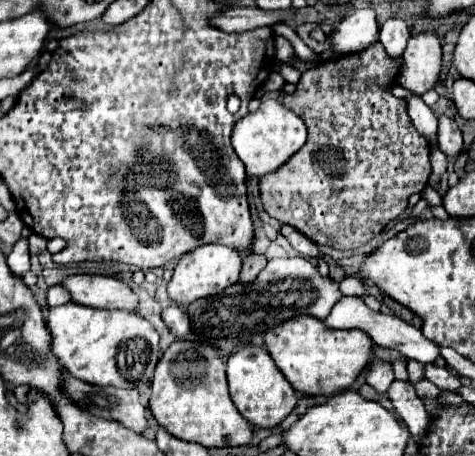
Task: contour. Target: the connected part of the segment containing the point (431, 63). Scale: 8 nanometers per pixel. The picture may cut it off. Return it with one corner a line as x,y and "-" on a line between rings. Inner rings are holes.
422,31
412,35
404,51
406,69
402,69
398,83
416,95
432,89
440,77
442,45
436,31

